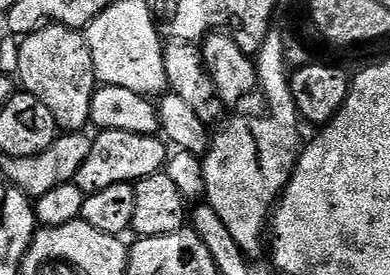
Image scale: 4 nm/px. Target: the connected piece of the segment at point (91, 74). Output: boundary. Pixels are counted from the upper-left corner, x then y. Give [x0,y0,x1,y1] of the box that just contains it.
[16,23,98,133]

